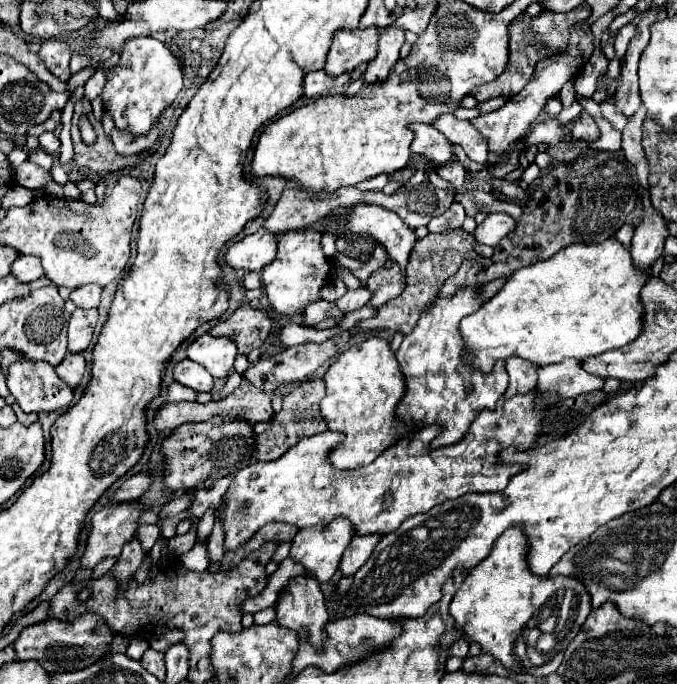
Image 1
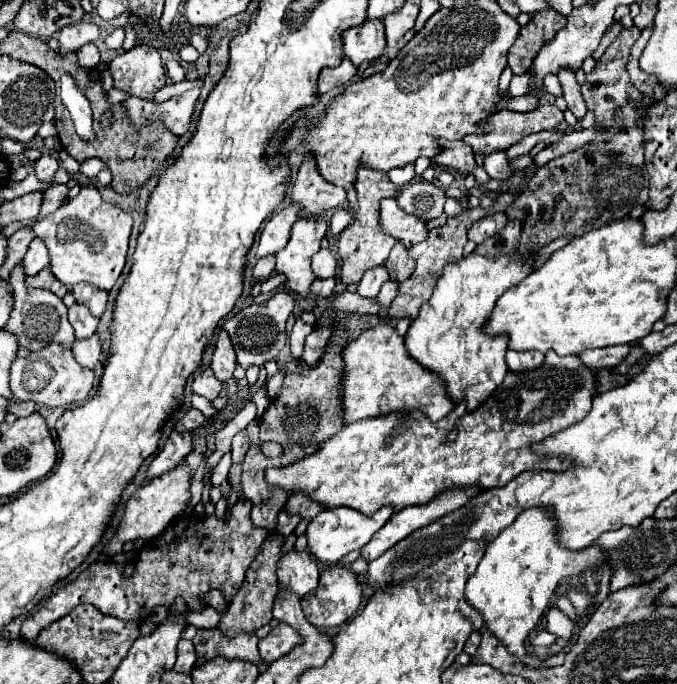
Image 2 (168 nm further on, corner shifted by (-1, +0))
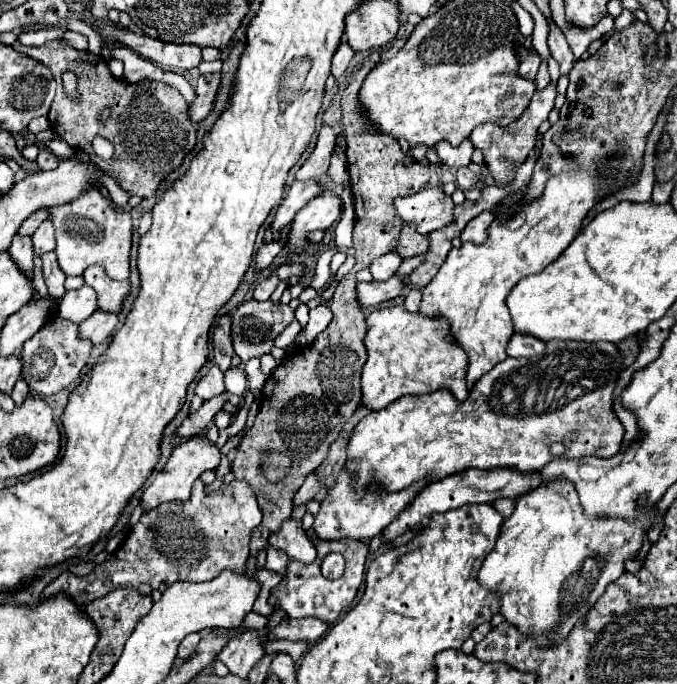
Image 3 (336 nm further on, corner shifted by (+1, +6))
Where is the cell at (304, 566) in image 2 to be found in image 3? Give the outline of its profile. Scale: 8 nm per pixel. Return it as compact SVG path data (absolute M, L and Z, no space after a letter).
M293 517L283 521L279 531L271 533L269 543L275 549L283 549L289 555L289 559L295 559L301 563L311 563L317 555L313 543L309 541L305 531L301 529L301 521L293 519Z

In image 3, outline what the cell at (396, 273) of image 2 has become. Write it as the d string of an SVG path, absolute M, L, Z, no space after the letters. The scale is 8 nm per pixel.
M405 223L401 229L401 237L399 237L399 245L397 245L397 253L407 259L419 253L425 253L429 249L429 239L427 235L421 235L415 227L415 223Z

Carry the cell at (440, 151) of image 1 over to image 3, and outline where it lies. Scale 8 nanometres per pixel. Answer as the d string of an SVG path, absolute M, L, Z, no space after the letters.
M465 139L459 147L453 147L447 141L439 141L435 145L439 159L451 167L451 169L459 169L459 167L467 167L471 163L471 153L473 153L473 143L469 139Z

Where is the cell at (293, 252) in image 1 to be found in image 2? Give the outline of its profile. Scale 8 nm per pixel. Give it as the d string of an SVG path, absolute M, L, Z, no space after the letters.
M299 219L293 223L287 247L275 255L275 273L285 275L285 291L297 297L311 293L311 285L317 279L311 269L311 257L321 249L327 227L327 219Z

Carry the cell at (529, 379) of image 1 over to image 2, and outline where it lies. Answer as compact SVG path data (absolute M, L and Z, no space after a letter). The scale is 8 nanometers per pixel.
M507 351L507 367L511 373L523 373L523 371L533 371L537 367L541 367L541 363L545 361L545 355L537 353L537 351Z

